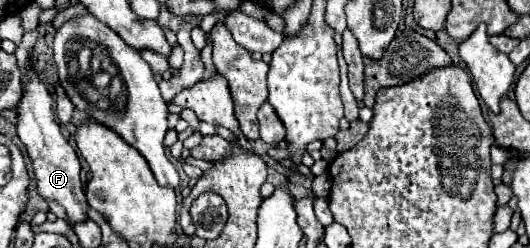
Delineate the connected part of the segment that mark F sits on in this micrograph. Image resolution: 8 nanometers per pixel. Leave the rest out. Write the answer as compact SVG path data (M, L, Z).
M34 69L30 71L30 81L24 87L24 97L16 107L16 111L18 111L18 125L16 125L18 137L32 159L38 195L46 201L56 201L66 211L66 219L70 225L84 223L88 219L90 205L86 201L82 181L80 181L80 159L74 147L60 133L60 125L52 111L52 97L46 91L44 83L36 77Z

